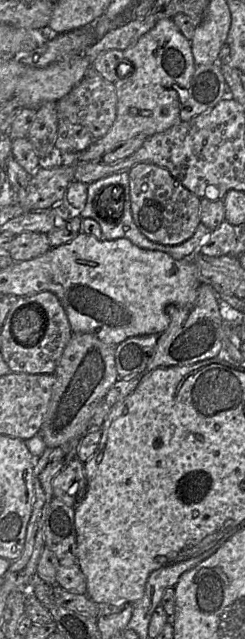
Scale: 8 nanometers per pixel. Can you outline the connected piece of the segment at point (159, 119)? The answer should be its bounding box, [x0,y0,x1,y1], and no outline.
[58,18,195,165]

